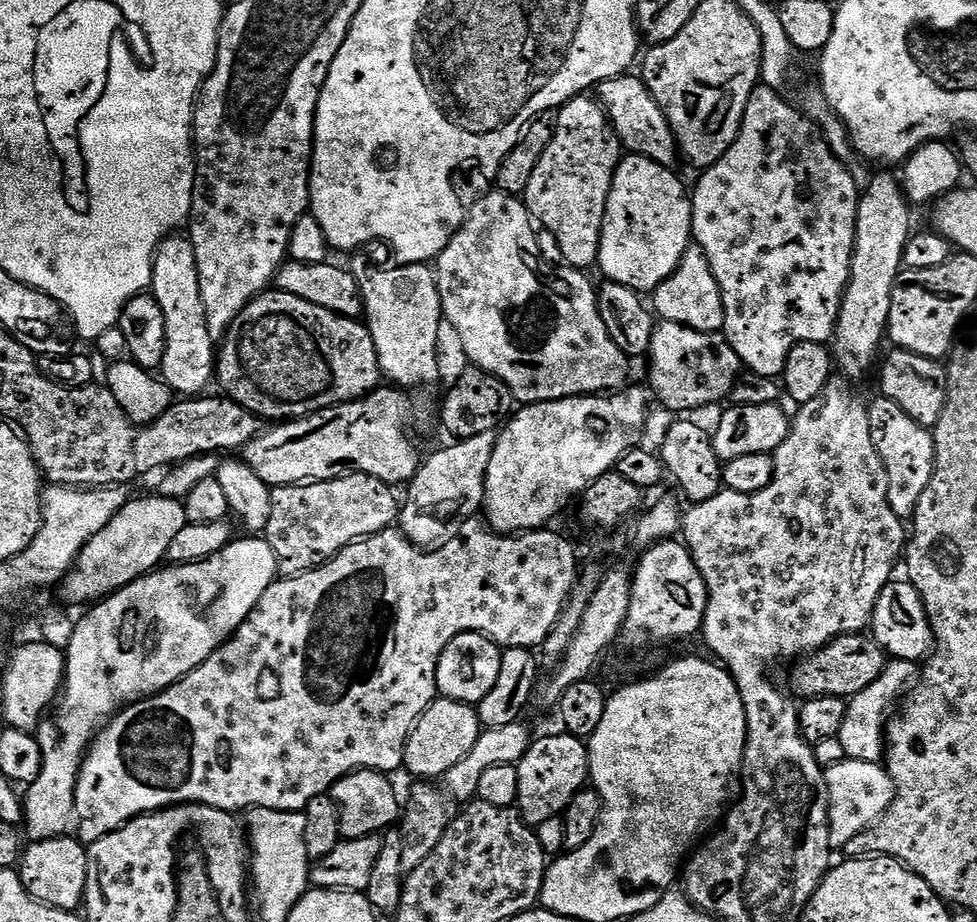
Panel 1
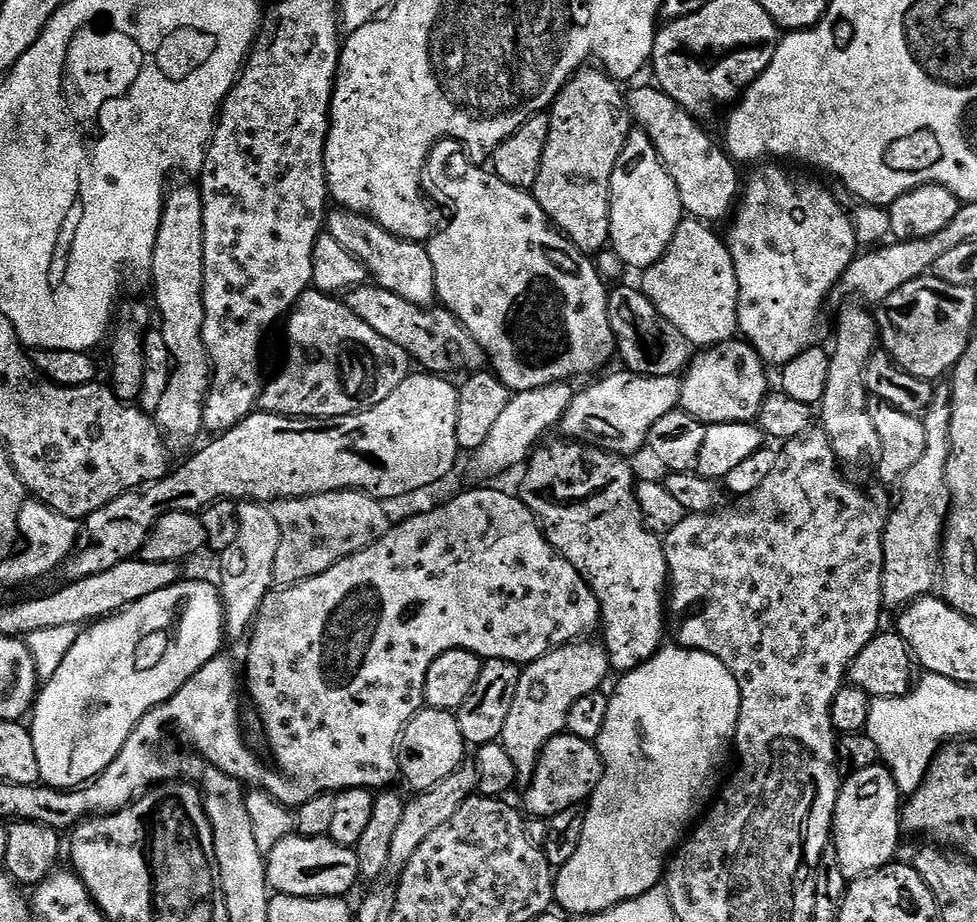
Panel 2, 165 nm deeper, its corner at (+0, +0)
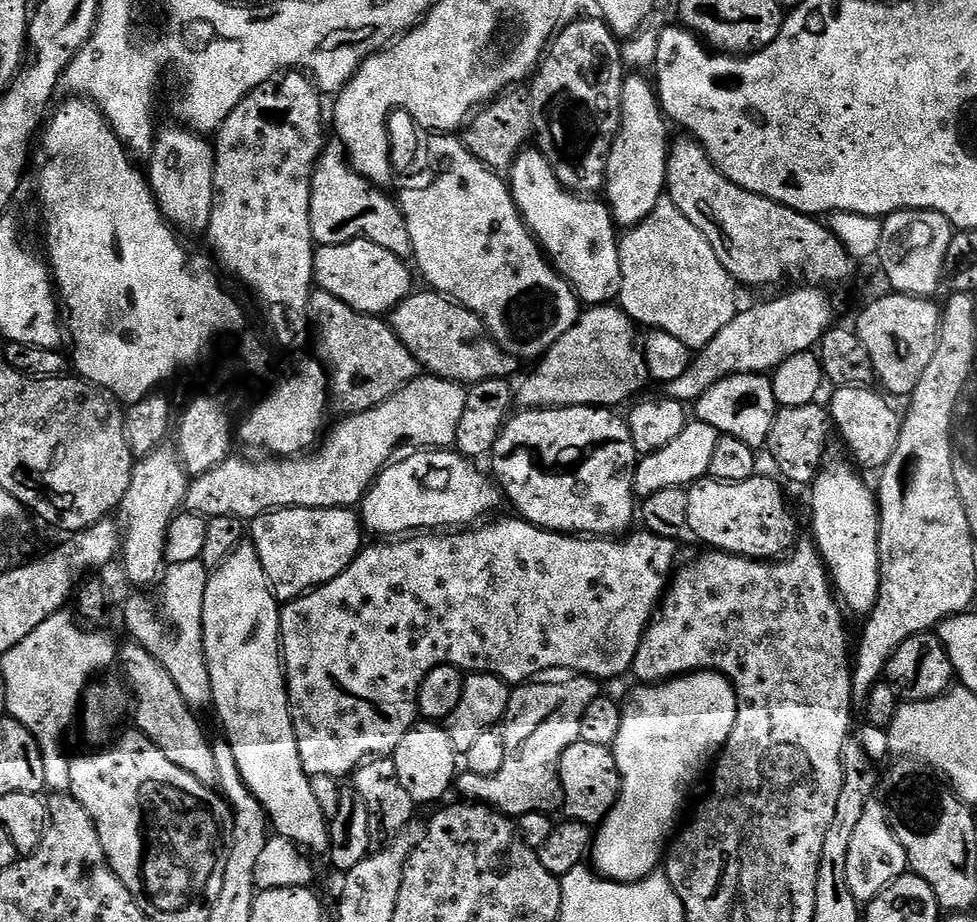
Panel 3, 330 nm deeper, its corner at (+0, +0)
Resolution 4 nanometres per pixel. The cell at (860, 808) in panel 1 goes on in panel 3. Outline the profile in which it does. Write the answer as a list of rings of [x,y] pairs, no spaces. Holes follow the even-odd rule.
[[[873,798],[866,802],[866,811],[854,830],[854,838],[850,838],[850,854],[846,854],[846,882],[850,882],[850,894],[858,901],[867,902],[908,871],[908,855],[892,832],[888,812],[879,799]]]

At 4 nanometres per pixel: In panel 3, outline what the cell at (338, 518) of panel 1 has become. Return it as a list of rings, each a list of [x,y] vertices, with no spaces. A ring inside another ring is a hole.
[[[277,508],[275,512],[264,512],[250,521],[250,542],[258,550],[272,595],[281,602],[296,600],[338,578],[338,574],[345,572],[365,547],[364,536],[362,521],[352,508]]]

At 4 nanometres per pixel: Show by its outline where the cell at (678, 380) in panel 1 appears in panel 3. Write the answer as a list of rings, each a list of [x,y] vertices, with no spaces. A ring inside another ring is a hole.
[[[755,372],[734,374],[714,382],[714,386],[710,386],[710,390],[706,390],[706,394],[702,394],[694,404],[695,419],[706,422],[706,426],[714,426],[721,436],[733,436],[757,450],[767,445],[777,411],[771,379]]]

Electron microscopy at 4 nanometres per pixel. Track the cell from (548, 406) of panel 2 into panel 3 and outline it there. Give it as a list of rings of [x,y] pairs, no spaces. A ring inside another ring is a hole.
[[[596,306],[585,311],[576,325],[550,350],[515,389],[514,400],[521,409],[573,408],[574,406],[617,406],[638,384],[640,362],[633,321],[616,306]]]

